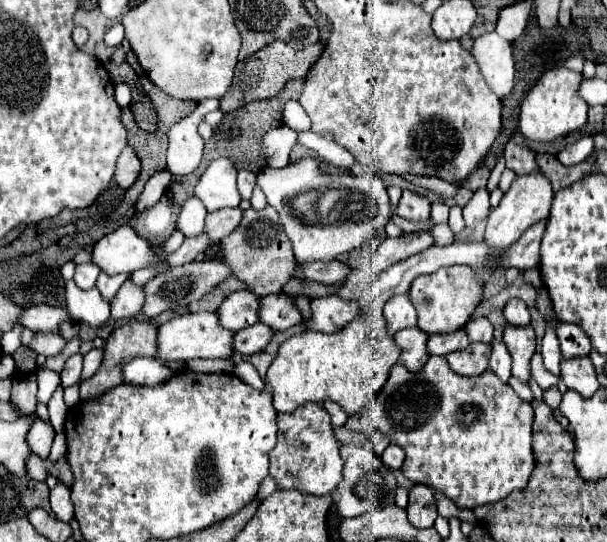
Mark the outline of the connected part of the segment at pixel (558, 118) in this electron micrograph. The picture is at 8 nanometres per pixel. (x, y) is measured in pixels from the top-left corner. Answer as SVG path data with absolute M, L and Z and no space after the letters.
M555 67L543 73L539 83L527 93L523 105L521 105L521 117L519 117L519 131L531 139L531 141L555 141L561 137L567 137L569 133L581 129L587 121L587 109L589 105L577 97L577 89L581 83L581 73L575 73L565 67Z

